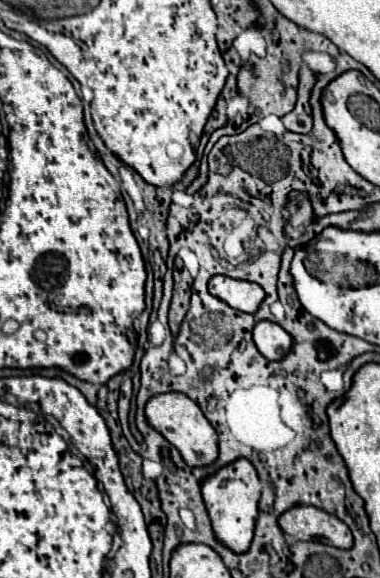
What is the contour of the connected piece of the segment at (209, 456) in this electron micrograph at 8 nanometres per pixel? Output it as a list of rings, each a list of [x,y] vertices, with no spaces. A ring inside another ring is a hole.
[[[181,392],[155,394],[149,398],[149,402],[145,406],[145,414],[147,414],[147,422],[151,422],[151,426],[155,430],[159,430],[159,434],[163,434],[181,452],[183,460],[189,466],[207,466],[207,464],[215,462],[217,434],[215,434],[213,426],[209,424],[209,420],[203,416],[203,412],[199,410],[199,406],[193,400],[189,400],[185,394],[181,394]]]

